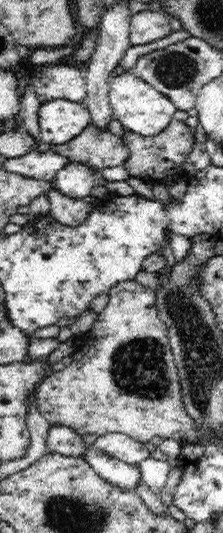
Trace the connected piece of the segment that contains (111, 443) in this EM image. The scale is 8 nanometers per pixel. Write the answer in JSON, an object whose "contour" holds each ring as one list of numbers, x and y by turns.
{"contour":[[119,432,98,436,94,445,101,453,107,453,128,464,137,465,150,456,144,443]]}

